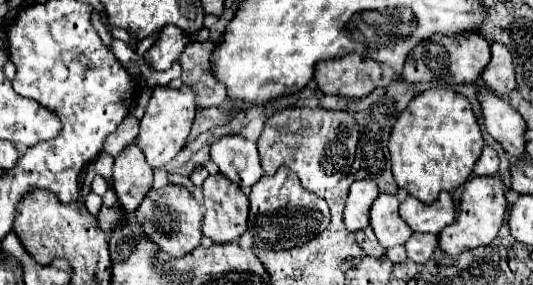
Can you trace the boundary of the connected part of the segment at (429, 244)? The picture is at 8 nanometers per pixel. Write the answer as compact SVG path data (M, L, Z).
M413 234L413 238L405 242L405 250L407 250L407 258L411 258L413 262L425 262L437 250L437 236Z

